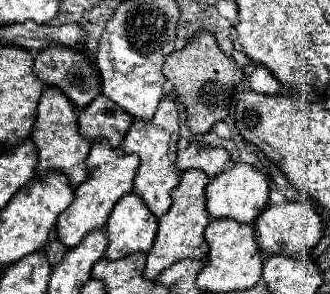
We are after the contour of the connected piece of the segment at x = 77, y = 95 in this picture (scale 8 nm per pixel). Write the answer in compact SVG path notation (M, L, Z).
M44 48L38 52L34 60L34 74L46 88L54 86L60 92L64 92L78 110L86 108L96 96L100 96L98 68L94 62L90 62L90 58L84 52L68 52L68 48Z

